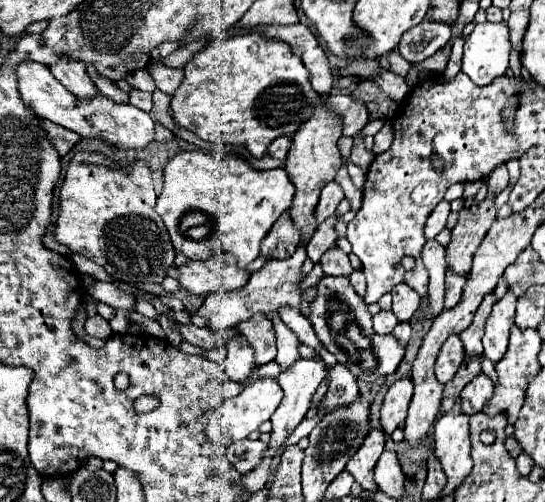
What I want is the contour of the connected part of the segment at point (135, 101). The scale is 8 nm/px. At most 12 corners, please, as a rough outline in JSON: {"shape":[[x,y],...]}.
{"shape":[[143,90],[129,92],[133,106],[151,112],[151,94]]}

